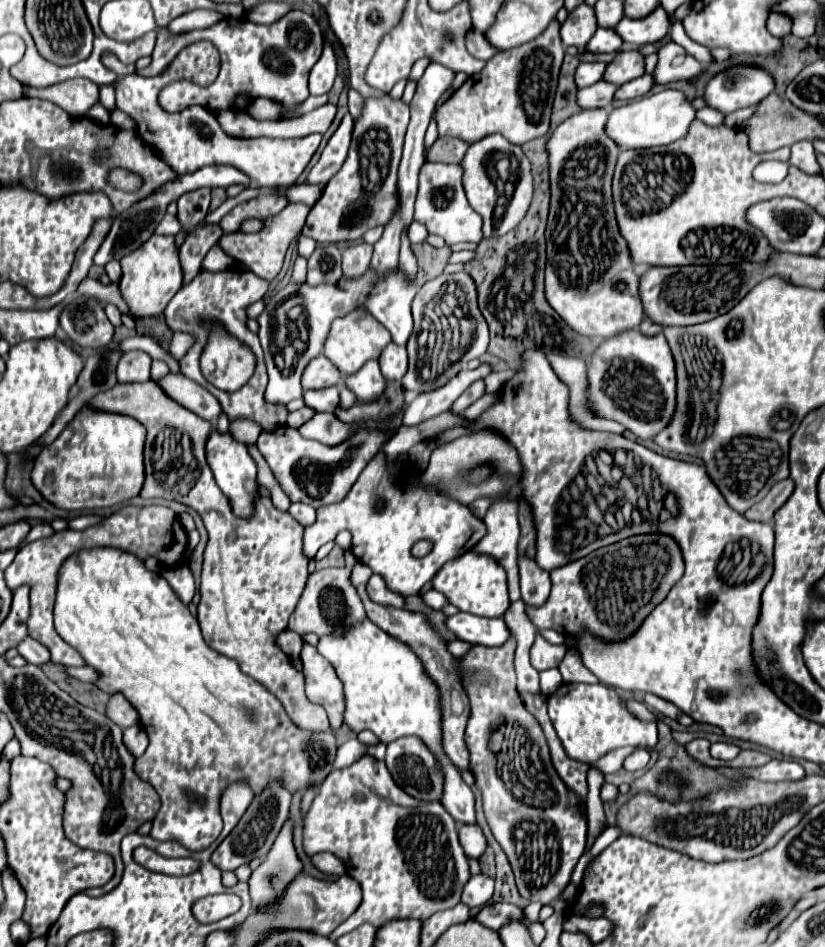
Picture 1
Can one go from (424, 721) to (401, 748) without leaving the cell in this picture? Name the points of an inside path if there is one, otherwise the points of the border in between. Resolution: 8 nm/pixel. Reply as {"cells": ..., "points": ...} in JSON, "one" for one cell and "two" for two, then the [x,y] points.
{"cells":"two","points":[[387,744],[400,737],[410,735],[423,739],[428,749],[434,754],[437,764],[440,764],[441,772],[443,773],[443,784]]}

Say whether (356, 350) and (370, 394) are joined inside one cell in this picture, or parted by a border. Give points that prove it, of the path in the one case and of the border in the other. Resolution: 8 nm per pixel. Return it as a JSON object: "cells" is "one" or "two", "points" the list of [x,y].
{"cells":"two","points":[[344,377],[359,372],[361,368],[364,368],[364,365],[367,364],[368,361],[378,360]]}

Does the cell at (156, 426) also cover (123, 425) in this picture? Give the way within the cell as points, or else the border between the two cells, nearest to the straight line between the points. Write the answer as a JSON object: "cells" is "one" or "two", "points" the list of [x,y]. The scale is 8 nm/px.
{"cells":"two","points":[[89,402],[94,409],[129,415],[140,421],[146,428],[147,435],[144,449],[145,481],[139,497]]}

